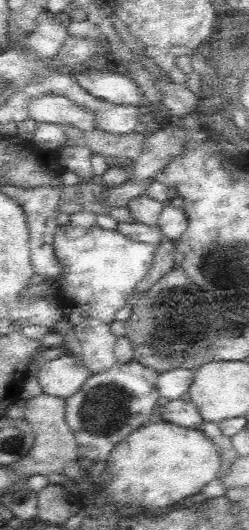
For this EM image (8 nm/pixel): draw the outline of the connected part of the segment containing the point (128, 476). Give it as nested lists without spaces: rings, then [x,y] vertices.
[[[149,422],[113,446],[107,456],[105,472],[95,478],[103,482],[103,486],[99,486],[101,494],[113,498],[121,506],[165,508],[199,494],[219,476],[219,468],[219,450],[207,434],[183,430],[183,426],[175,426],[173,422]]]

